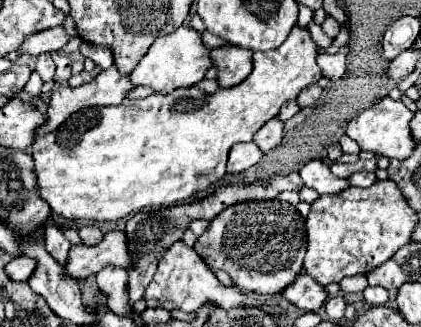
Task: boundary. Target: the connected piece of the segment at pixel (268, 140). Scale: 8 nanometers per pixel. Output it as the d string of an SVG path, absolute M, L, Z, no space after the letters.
M270 119L266 125L260 127L260 131L256 131L254 143L260 147L262 153L268 153L282 141L282 127L284 123L280 119Z

